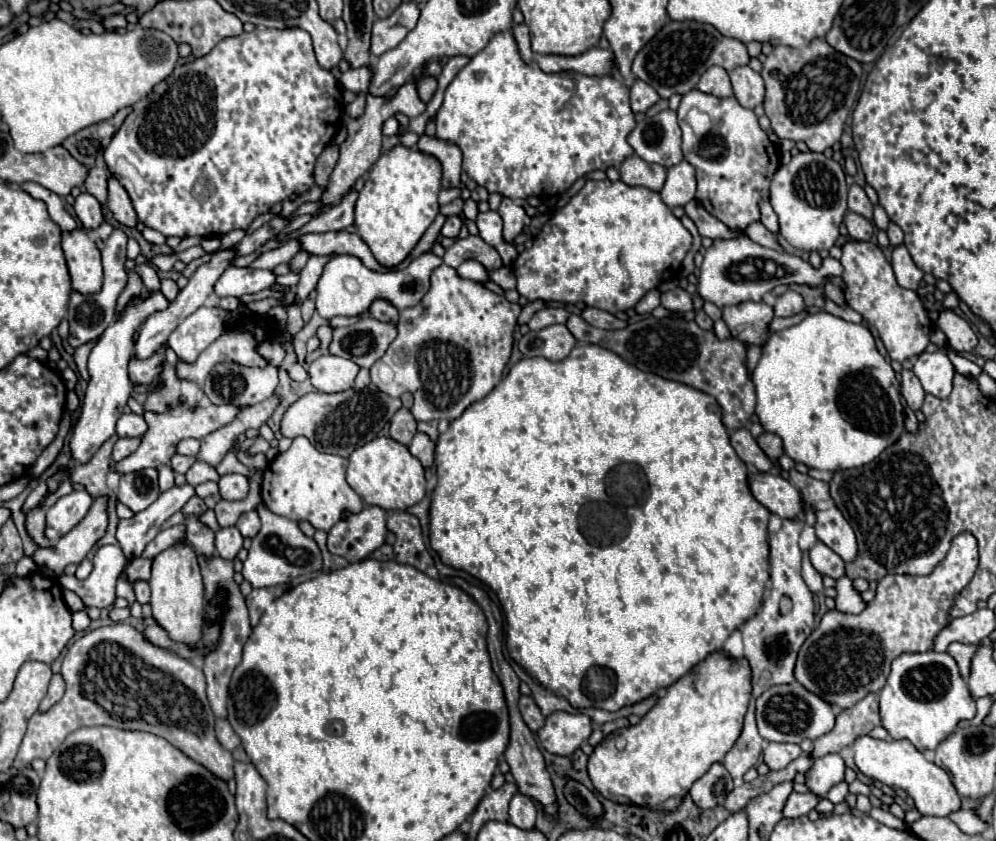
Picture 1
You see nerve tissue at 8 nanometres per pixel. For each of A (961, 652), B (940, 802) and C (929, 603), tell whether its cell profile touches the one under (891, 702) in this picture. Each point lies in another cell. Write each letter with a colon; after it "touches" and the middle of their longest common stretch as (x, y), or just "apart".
A: touches (956, 665)
B: touches (910, 742)
C: touches (895, 658)

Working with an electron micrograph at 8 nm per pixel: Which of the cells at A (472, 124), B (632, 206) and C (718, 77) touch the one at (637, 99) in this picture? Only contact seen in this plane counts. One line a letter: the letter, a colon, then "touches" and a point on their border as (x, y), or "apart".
A: touches (629, 100)
B: apart
C: apart

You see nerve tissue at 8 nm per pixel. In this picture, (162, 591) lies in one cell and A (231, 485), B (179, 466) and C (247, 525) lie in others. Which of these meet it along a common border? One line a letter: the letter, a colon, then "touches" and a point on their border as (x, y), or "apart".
A: apart
B: apart
C: apart

